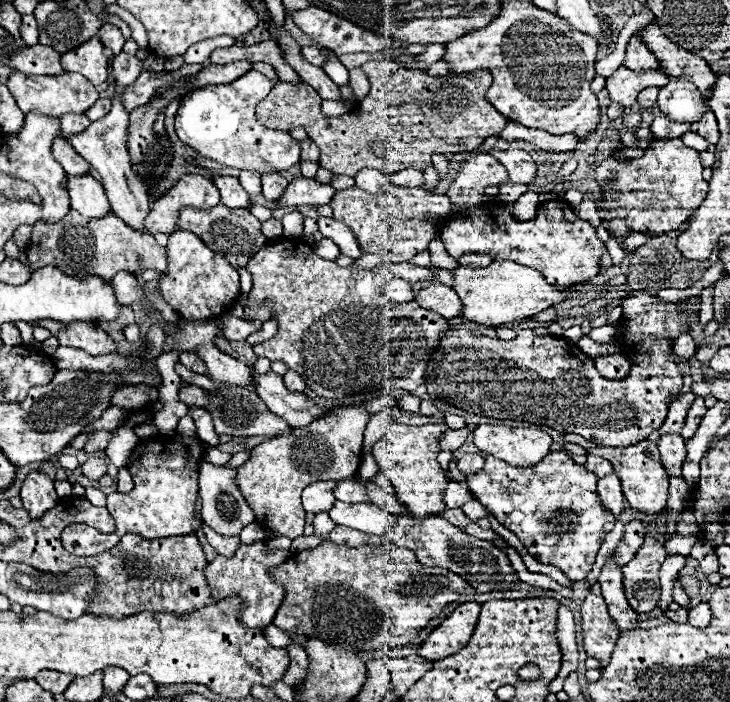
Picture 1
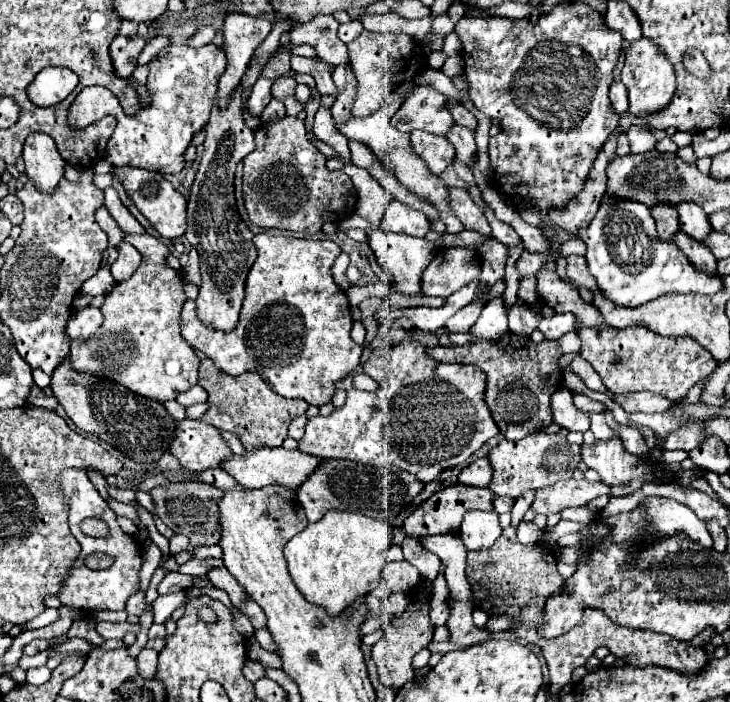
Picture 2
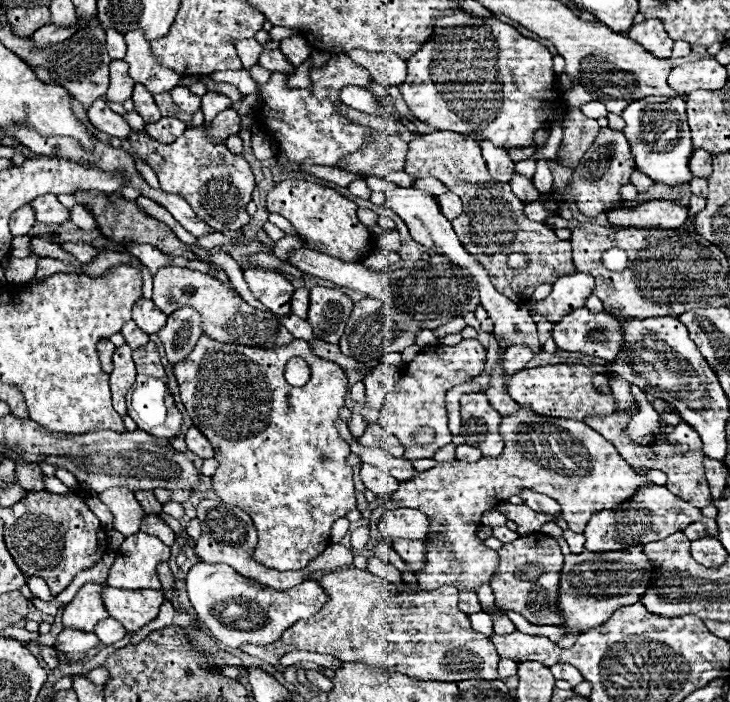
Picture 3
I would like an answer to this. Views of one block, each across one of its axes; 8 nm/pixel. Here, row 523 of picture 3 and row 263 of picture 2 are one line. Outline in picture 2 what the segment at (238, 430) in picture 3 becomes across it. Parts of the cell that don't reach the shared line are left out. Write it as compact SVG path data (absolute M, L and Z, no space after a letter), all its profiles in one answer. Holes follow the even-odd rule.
M254 234L252 238L258 258L246 278L246 298L240 312L236 332L216 332L204 328L198 318L196 304L187 300L182 308L182 336L184 340L204 352L226 374L258 372L274 392L286 398L304 398L308 404L326 404L332 400L334 382L348 376L362 356L362 346L350 338L352 314L346 292L332 278L332 264L340 256L340 246L332 240L306 240L278 234Z

